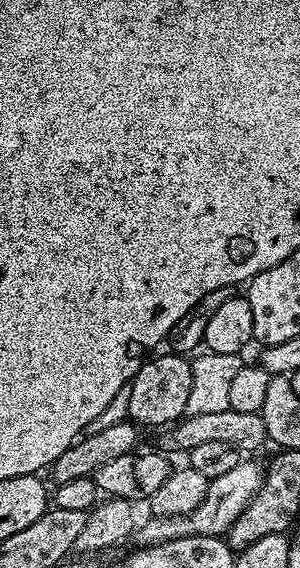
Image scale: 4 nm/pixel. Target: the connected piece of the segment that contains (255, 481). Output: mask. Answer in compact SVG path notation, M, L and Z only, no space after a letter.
M239 461L234 469L223 474L221 477L210 480L207 493L204 495L203 501L200 502L198 508L193 509L191 513L180 515L179 517L163 518L161 516L150 516L149 521L145 520L140 524L137 531L137 538L139 537L142 546L153 546L155 544L166 543L169 540L186 539L188 536L224 536L235 520L238 519L239 514L253 499L255 493L260 489L264 479L264 470L251 462Z

